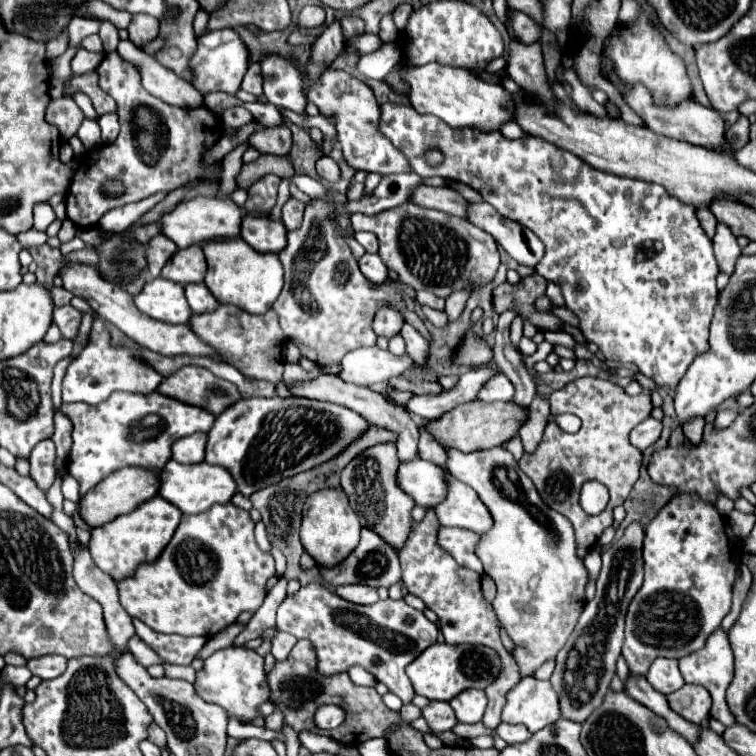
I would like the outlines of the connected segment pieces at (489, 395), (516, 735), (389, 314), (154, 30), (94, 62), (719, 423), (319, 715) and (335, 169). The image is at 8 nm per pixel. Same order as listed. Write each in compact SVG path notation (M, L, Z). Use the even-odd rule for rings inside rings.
M496 374L480 388L478 398L486 400L486 402L494 402L494 400L510 402L514 398L514 386L510 384L510 380L504 374Z
M500 722L496 726L496 736L500 736L506 744L518 744L530 738L530 732L526 732L526 728L522 728L522 724L506 724Z
M382 308L382 310L378 310L378 316L374 318L374 332L378 336L384 336L390 340L400 332L402 324L404 324L404 320L400 314L396 314L390 308Z
M134 16L132 24L128 28L128 36L130 36L132 44L138 48L152 42L158 36L158 32L160 32L160 24L152 16Z
M80 48L80 50L76 52L76 56L72 58L70 66L72 66L72 72L74 72L74 74L86 74L86 72L92 72L94 68L98 68L102 60L104 60L102 54L98 54L98 52L88 52L88 50Z
M736 408L720 410L720 412L718 412L718 416L716 416L714 426L716 426L716 428L726 428L726 426L730 426L730 424L734 422L734 418L736 418L736 416L738 416L738 410L736 410Z
M326 704L320 706L314 714L314 726L322 728L322 730L330 730L330 728L338 728L346 718L346 712L342 706L336 704Z
M328 155L321 156L316 161L316 171L319 177L329 183L335 183L340 179L340 168L338 164Z

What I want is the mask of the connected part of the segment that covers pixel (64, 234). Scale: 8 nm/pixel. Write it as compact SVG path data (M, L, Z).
M64 219L62 227L58 233L58 238L62 243L66 243L76 236L76 225L68 219Z

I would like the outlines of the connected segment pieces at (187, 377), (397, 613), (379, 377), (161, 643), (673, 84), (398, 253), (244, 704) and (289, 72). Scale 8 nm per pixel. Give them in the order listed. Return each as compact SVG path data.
M202 366L178 368L174 374L166 376L158 386L158 392L184 404L198 406L214 416L240 400L240 392L232 382L214 376Z
M308 584L306 588L300 588L300 592L292 598L286 598L278 608L278 630L290 632L296 638L308 638L318 654L318 672L332 676L338 672L346 672L354 664L362 664L374 678L388 686L388 690L402 698L404 704L408 704L414 696L412 684L404 672L404 668L428 646L432 646L438 638L438 626L432 624L420 610L410 608L404 600L380 600L372 606L360 606L350 604L342 600L336 592L324 588L322 584Z
M358 348L342 358L340 378L358 386L370 386L376 382L386 382L390 376L400 376L412 366L410 356L394 356L388 350Z
M138 618L132 620L136 634L156 652L160 654L166 662L170 664L182 664L188 666L196 652L208 642L208 638L201 637L184 637L184 636L170 636L170 634L158 634L154 630L150 630L146 624L138 622Z
M642 14L632 28L622 28L622 36L618 36L618 40L614 40L614 44L610 44L606 52L610 52L610 58L614 60L614 72L620 80L624 80L626 84L646 84L646 88L650 88L650 92L654 94L654 100L658 100L660 104L676 104L678 100L692 96L692 84L686 76L682 58L670 50L658 28L650 24L648 14Z
M400 204L374 216L352 214L354 232L374 232L380 242L378 256L382 262L400 274L400 282L414 290L428 290L436 296L450 296L464 284L492 282L500 256L496 240L464 218L450 216L440 210L418 208L416 204Z
M232 646L218 654L214 652L214 656L204 660L204 668L196 674L194 688L202 700L226 708L228 716L236 716L240 722L260 716L258 706L266 702L270 696L270 690L266 688L264 658L250 648L232 648Z
M270 54L260 58L258 64L262 68L264 96L268 98L268 102L304 114L308 100L302 94L300 72L292 66L292 62L288 62L280 54Z

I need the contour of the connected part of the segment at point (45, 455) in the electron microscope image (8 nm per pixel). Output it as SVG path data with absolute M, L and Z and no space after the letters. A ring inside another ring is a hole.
M42 440L30 454L30 476L34 482L38 482L38 488L48 490L56 478L54 472L54 442Z

